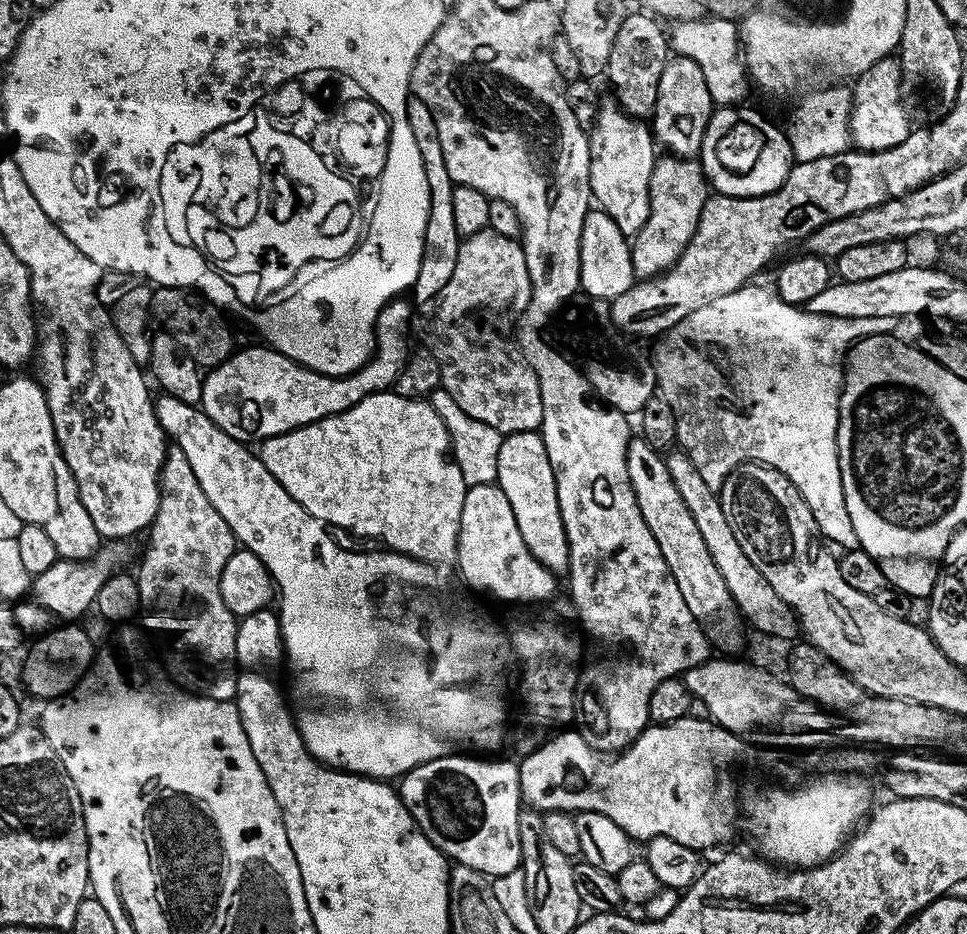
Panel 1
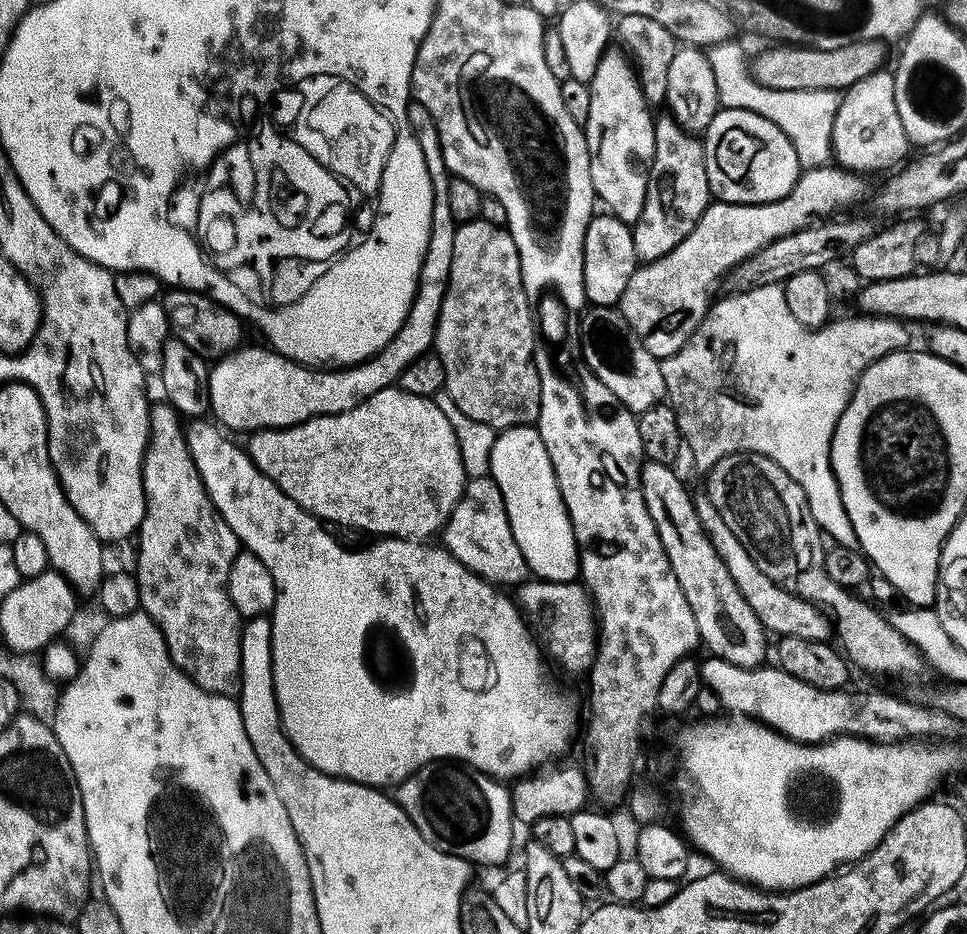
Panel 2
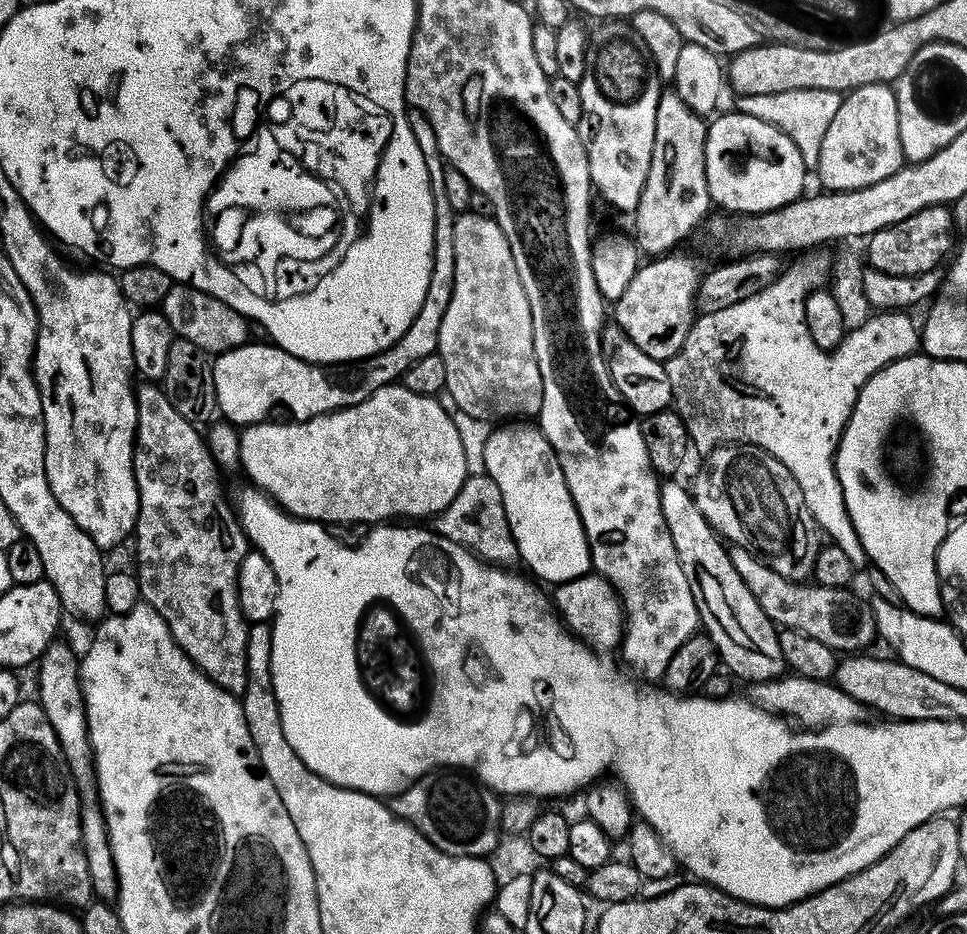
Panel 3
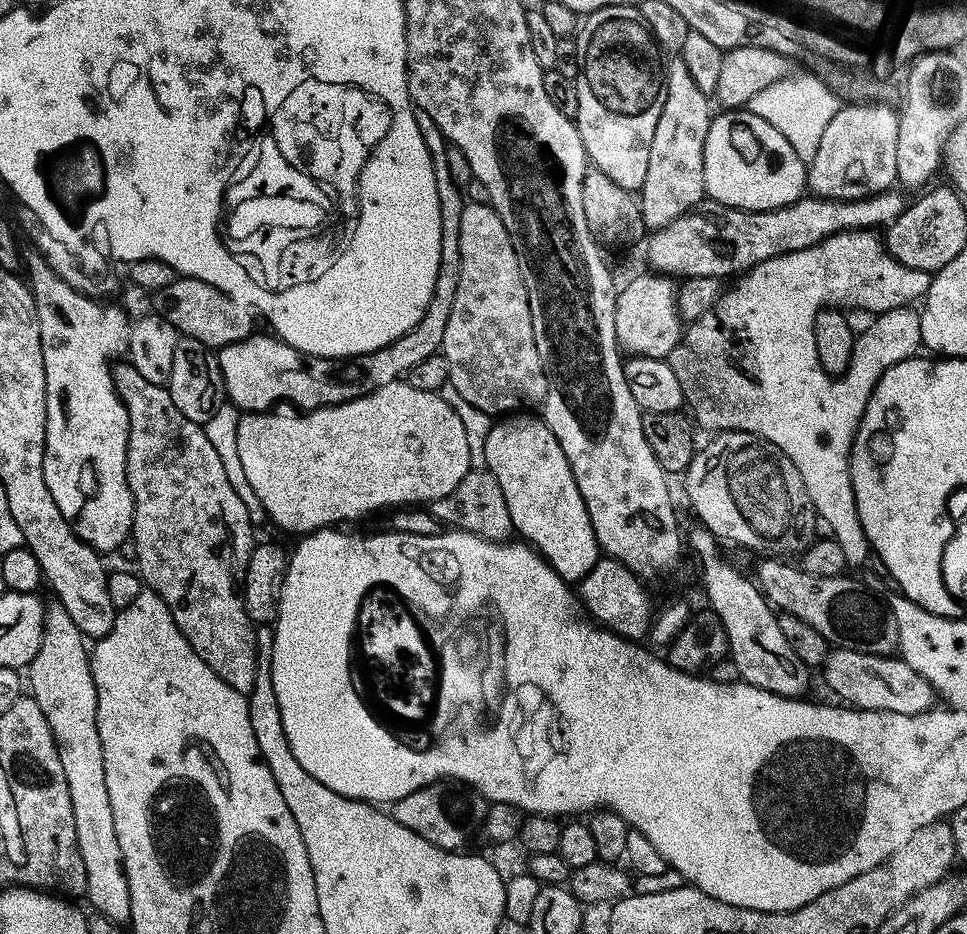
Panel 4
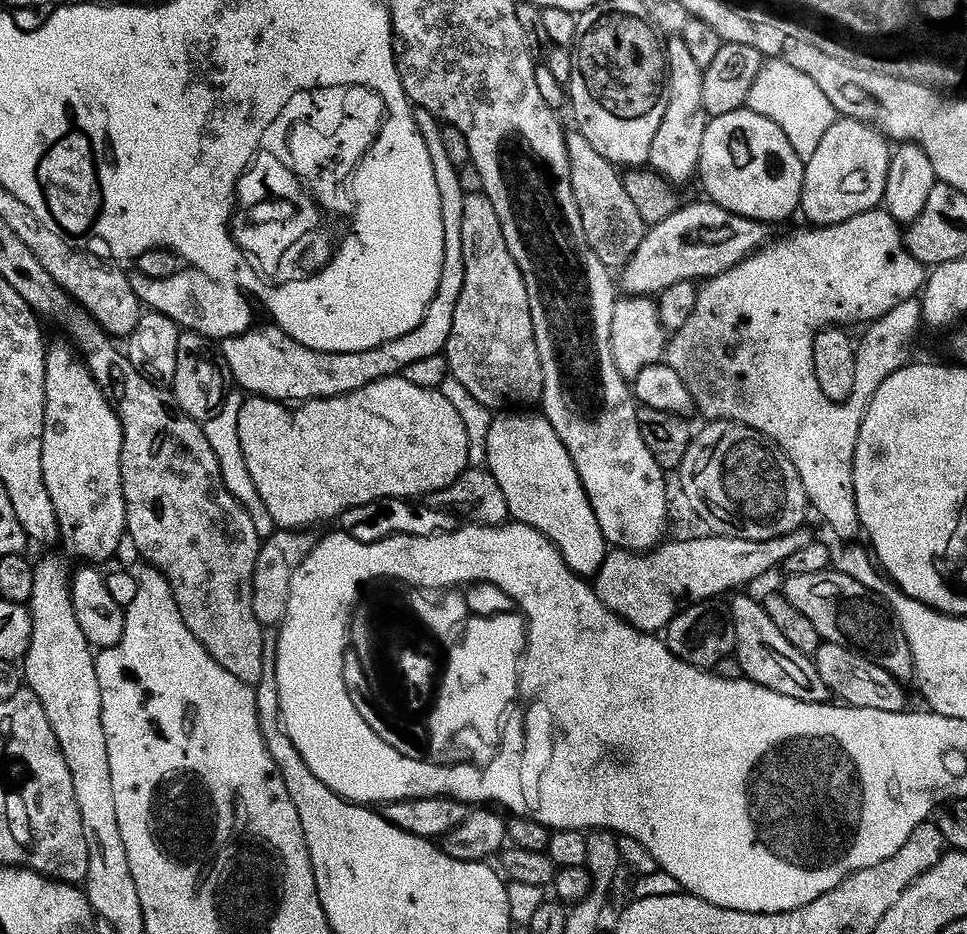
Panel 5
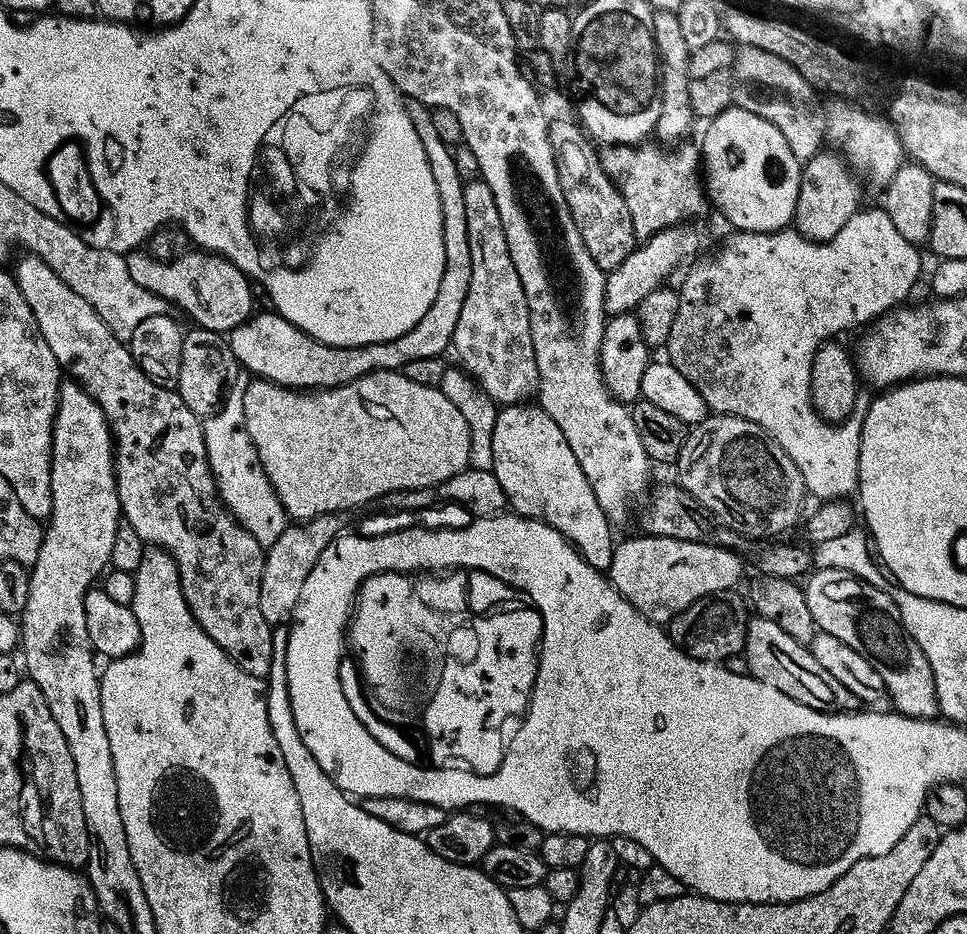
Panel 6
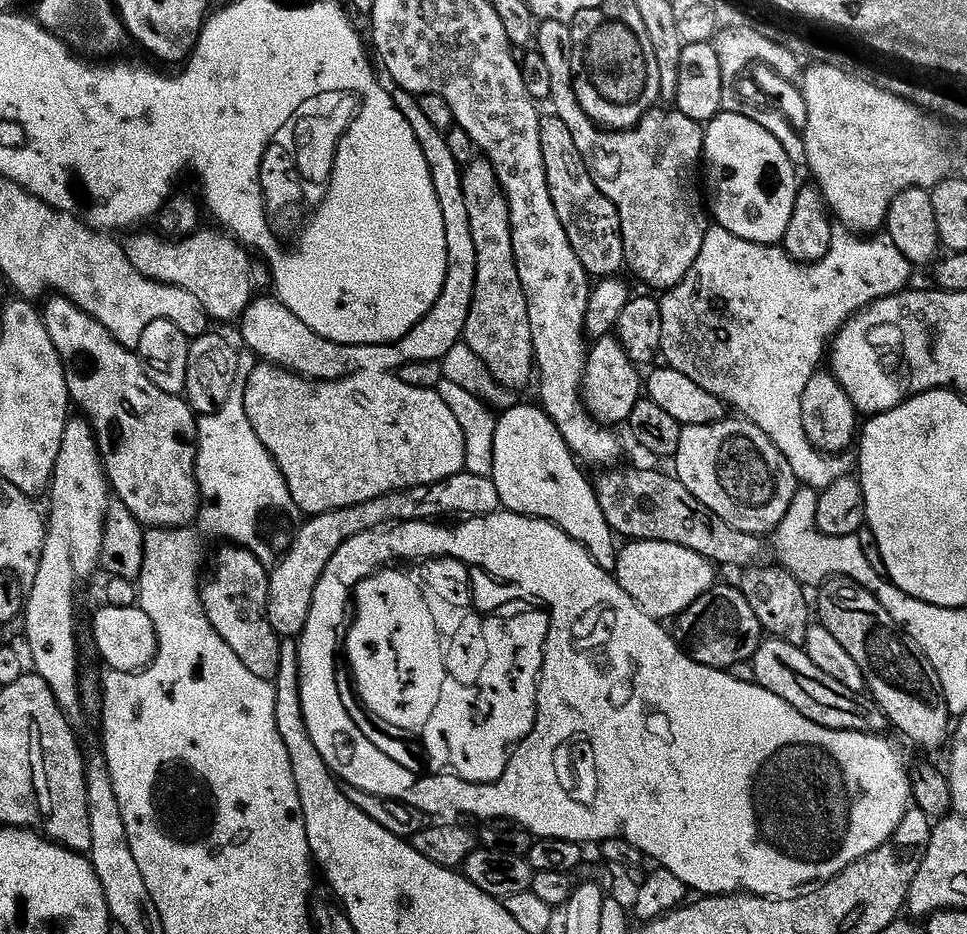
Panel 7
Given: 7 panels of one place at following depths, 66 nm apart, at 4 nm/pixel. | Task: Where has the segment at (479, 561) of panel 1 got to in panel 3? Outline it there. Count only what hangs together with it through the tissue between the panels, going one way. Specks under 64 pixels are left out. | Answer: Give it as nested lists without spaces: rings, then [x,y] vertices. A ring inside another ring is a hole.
[[[487,474],[469,476],[462,490],[454,494],[454,502],[450,502],[450,506],[440,512],[435,524],[437,536],[444,536],[447,540],[469,548],[481,560],[497,566],[512,566],[517,563],[516,543],[510,534],[506,510],[502,506],[502,490],[498,490],[498,485]]]

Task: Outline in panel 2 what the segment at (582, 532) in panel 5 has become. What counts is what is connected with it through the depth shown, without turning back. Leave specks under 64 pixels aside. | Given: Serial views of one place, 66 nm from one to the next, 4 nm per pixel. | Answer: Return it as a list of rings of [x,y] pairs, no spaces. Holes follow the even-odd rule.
[[[519,424],[497,431],[496,441],[490,450],[490,478],[498,490],[502,490],[506,518],[510,522],[514,542],[518,542],[518,550],[522,550],[522,558],[526,558],[529,573],[537,580],[573,583],[580,575],[580,547],[566,510],[566,502],[562,500],[562,490],[558,490],[558,478],[554,474],[550,454],[546,454],[546,442],[542,442],[539,427]]]

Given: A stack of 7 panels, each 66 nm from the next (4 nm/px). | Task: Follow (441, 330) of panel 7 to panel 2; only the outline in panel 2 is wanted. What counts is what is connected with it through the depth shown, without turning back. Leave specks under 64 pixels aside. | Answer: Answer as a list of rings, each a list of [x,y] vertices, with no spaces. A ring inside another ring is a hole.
[[[412,102],[408,106],[408,121],[418,146],[422,146],[426,170],[430,174],[432,221],[426,254],[420,267],[420,282],[416,285],[416,297],[412,299],[412,309],[408,311],[404,325],[376,355],[360,361],[359,364],[340,366],[335,370],[321,370],[316,366],[289,360],[287,356],[280,355],[268,346],[244,346],[217,359],[208,374],[208,407],[211,415],[225,429],[233,428],[236,432],[251,434],[266,428],[290,428],[293,424],[302,424],[315,416],[333,416],[339,412],[349,412],[366,398],[378,394],[378,390],[393,387],[399,381],[402,370],[406,370],[406,366],[410,366],[414,358],[418,358],[435,345],[438,314],[442,310],[450,278],[450,262],[454,258],[457,223],[454,214],[450,214],[450,173],[442,158],[442,146],[438,142],[434,118],[430,118],[426,106]]]

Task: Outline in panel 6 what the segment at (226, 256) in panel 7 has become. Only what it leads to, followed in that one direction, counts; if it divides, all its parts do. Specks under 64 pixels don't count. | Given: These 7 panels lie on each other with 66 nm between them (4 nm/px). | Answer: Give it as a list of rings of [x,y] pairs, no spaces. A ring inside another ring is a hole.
[[[137,250],[127,253],[124,261],[126,270],[130,270],[130,278],[134,278],[142,290],[150,290],[150,294],[160,296],[169,305],[176,307],[177,304],[195,327],[227,334],[253,315],[253,281],[226,258],[203,250],[189,250],[173,260],[156,260],[147,251]]]

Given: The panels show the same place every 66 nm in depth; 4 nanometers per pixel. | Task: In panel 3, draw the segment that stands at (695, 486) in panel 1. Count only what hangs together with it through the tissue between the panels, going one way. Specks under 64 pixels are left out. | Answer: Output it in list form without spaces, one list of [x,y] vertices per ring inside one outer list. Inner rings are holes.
[[[729,547],[728,557],[734,562],[734,570],[738,570],[738,574],[742,574],[742,582],[746,582],[746,586],[750,586],[750,594],[754,594],[754,598],[758,598],[758,606],[762,606],[762,610],[766,610],[766,614],[772,620],[772,623],[780,628],[798,630],[810,638],[831,644],[833,648],[844,654],[852,654],[857,650],[867,649],[864,647],[872,639],[877,639],[878,620],[872,617],[871,610],[852,593],[852,590],[848,588],[831,588],[815,582],[787,580],[782,574],[778,574],[771,568],[769,564],[764,563],[760,557],[752,555],[751,552],[744,548]]]

